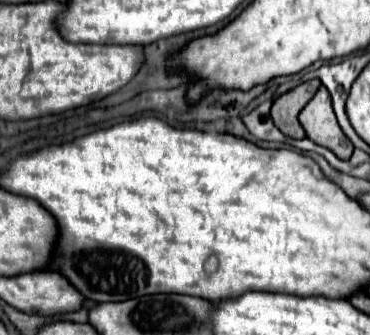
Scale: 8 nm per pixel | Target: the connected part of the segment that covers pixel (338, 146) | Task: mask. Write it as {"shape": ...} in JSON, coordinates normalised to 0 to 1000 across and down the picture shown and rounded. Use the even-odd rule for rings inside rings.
{"shape":[[[868,257],[857,281],[841,293],[841,304],[819,322],[819,334],[808,340],[808,364],[824,382],[835,418],[889,442],[922,478],[949,472],[954,430],[911,370],[911,352],[895,316],[895,287],[878,257]]]}

